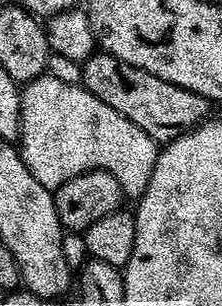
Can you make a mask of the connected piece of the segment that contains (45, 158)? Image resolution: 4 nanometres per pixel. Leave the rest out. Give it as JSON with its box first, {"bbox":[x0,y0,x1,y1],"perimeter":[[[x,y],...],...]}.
{"bbox":[18,75,160,199],"perimeter":[[[44,75],[26,82],[22,86],[21,96],[21,127],[19,128],[18,151],[23,156],[25,167],[33,174],[33,179],[41,183],[41,187],[52,191],[59,189],[69,179],[94,169],[109,171],[117,183],[121,183],[124,198],[138,199],[143,196],[145,187],[149,187],[149,179],[153,175],[153,167],[159,158],[160,146],[137,123],[129,123],[125,115],[113,111],[109,103],[101,103],[97,95],[93,95],[82,85],[61,83],[61,79]]]}

